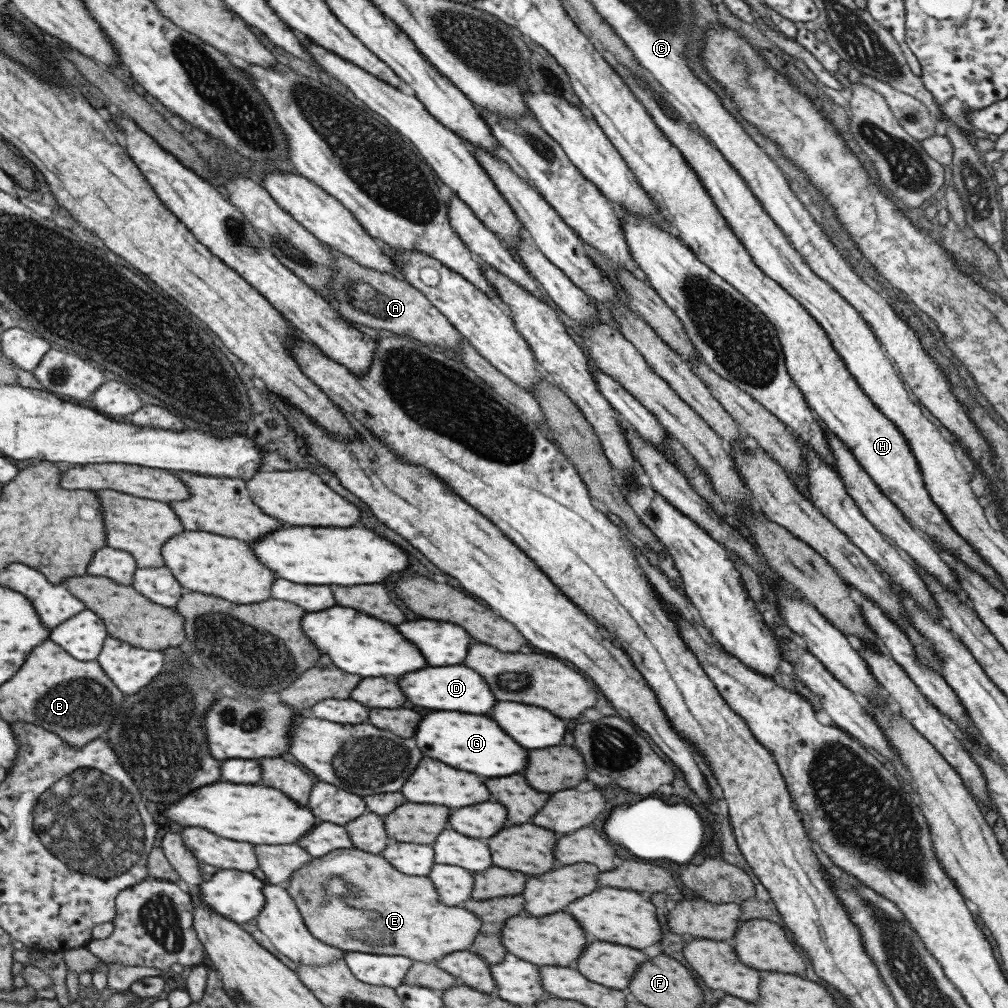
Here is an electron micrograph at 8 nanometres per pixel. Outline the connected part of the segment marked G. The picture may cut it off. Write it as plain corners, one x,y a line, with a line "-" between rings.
431,712
423,716
413,738
423,756
435,758
447,766
485,778
515,774
523,770
527,762
527,752
513,738
509,738
493,720
485,716
463,712

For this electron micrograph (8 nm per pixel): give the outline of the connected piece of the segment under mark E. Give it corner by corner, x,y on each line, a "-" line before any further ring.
353,846
312,858
291,873
285,887
311,936
344,952
397,955
412,961
433,963
450,952
467,951
481,926
481,920
466,908
444,905
427,877
404,875
381,855
363,852

